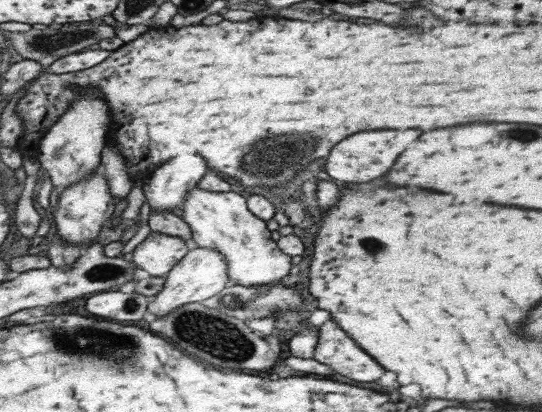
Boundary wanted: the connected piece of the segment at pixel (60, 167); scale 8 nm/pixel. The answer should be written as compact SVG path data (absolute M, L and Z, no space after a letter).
M88 89L82 97L68 107L68 111L58 118L48 133L40 140L37 159L41 167L48 171L48 175L58 193L66 190L73 183L84 181L101 165L101 153L106 143L106 131L108 131L108 103L104 103L102 95L94 89Z

